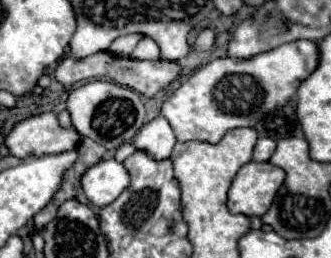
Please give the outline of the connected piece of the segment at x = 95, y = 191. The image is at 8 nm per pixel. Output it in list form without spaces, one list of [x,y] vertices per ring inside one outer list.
[[[105,158],[97,164],[93,164],[83,176],[81,186],[87,196],[87,200],[93,206],[107,206],[113,202],[127,186],[129,186],[129,172],[121,162],[115,158]]]

